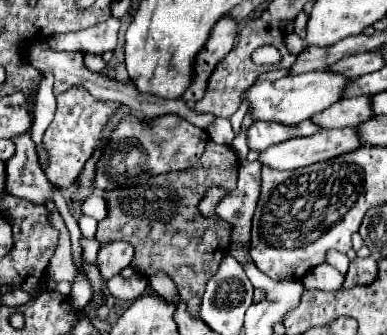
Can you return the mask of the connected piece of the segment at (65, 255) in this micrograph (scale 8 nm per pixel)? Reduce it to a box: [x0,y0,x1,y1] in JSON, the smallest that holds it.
[49,211,79,283]

